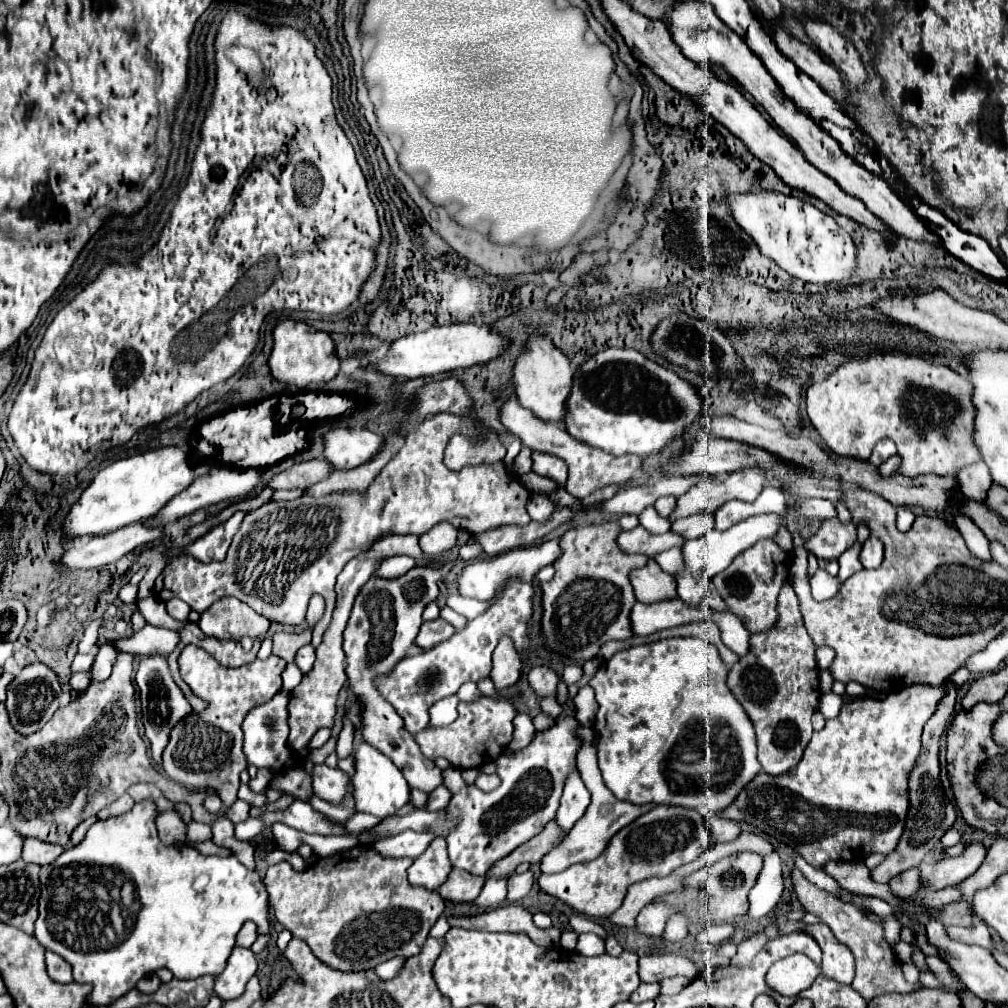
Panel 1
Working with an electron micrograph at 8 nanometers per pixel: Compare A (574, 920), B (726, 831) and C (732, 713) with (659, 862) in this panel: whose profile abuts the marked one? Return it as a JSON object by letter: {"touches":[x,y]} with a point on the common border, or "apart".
{"A":{"touches":[585,915]},"B":{"touches":[710,831]},"C":{"touches":[675,806]}}

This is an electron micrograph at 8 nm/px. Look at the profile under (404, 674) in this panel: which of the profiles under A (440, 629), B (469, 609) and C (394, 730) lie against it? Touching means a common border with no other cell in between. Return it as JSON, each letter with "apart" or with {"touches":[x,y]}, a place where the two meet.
{"A":{"touches":[437,644]},"B":{"touches":[481,613]},"C":{"touches":[389,701]}}

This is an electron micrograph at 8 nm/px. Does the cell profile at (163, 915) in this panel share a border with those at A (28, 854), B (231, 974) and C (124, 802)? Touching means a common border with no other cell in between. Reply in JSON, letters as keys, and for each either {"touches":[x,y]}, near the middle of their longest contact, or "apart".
{"A":{"touches":[54,858]},"B":{"touches":[226,962]},"C":{"touches":[121,813]}}

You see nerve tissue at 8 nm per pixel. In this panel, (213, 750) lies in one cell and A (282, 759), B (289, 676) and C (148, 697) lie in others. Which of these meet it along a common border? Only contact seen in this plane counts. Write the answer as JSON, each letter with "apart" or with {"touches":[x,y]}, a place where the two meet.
{"A":{"touches":[242,728]},"B":{"touches":[281,677]},"C":{"touches":[168,736]}}

